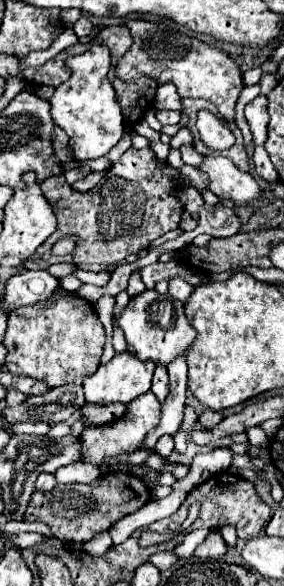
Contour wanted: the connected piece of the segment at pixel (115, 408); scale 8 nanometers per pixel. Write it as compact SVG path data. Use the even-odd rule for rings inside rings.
M114 403L114 405L84 405L80 409L80 417L88 421L88 425L106 425L112 423L114 419L124 415L126 405Z

